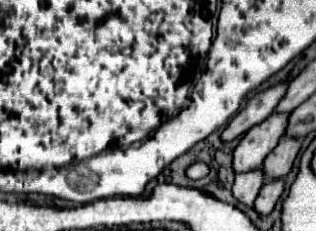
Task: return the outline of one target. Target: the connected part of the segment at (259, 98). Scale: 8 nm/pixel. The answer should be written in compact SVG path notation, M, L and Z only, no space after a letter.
M279 84L279 86L273 86L273 88L265 90L265 92L255 94L249 100L249 104L225 126L225 130L221 132L221 140L231 142L237 136L245 134L249 128L253 128L255 124L259 124L261 120L265 120L267 116L271 116L271 112L275 110L277 102L285 94L285 90L287 90L287 86Z

